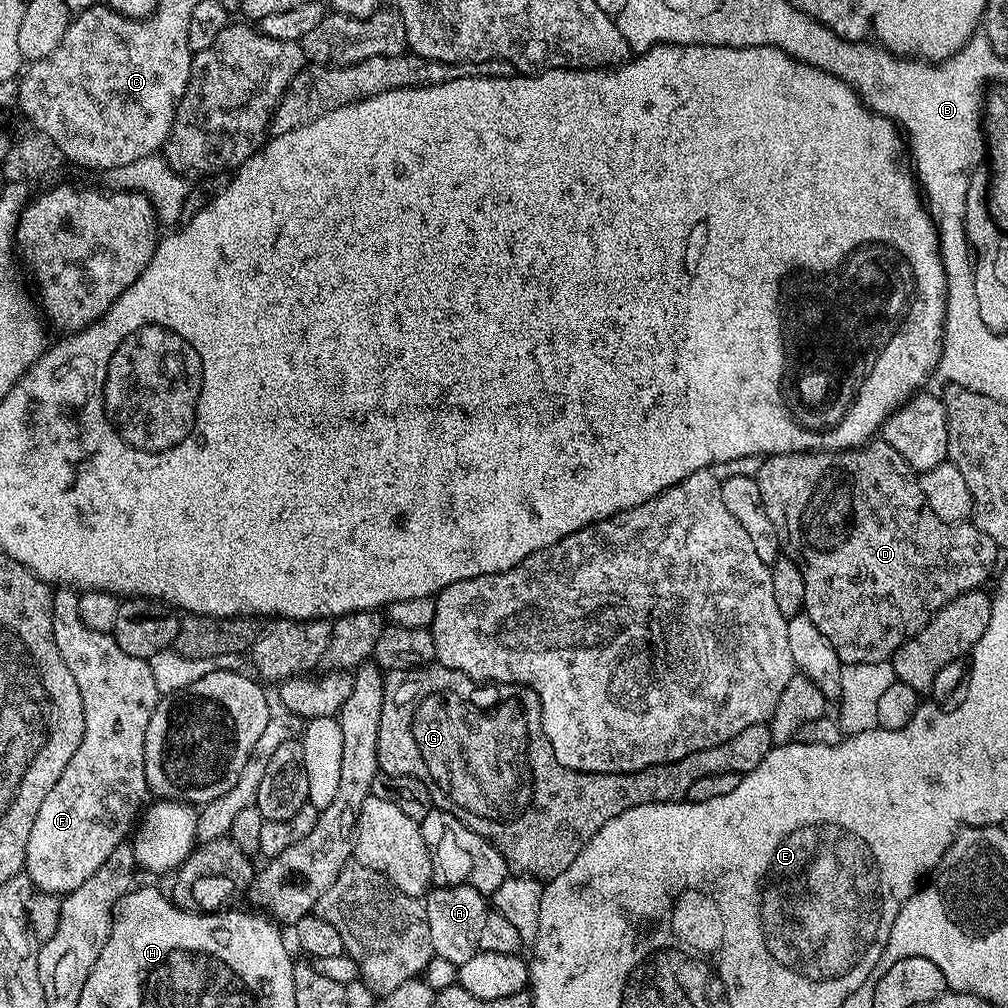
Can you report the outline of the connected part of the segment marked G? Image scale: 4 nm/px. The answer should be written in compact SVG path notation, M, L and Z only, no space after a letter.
M431 663L422 668L411 668L410 670L394 670L387 673L384 677L384 697L382 698L382 718L378 722L378 762L380 771L386 774L402 774L403 776L415 776L421 780L428 788L428 793L432 799L433 805L440 808L443 812L454 814L474 834L478 834L483 840L489 840L490 843L502 854L502 858L508 864L509 873L518 876L533 876L534 879L541 882L547 882L558 878L574 858L578 858L580 851L610 822L610 818L618 818L618 814L626 814L626 810L634 810L634 806L643 804L679 804L688 800L688 791L694 782L706 778L710 774L730 774L739 772L741 774L754 770L770 754L773 747L772 735L768 729L767 723L746 726L742 734L734 734L726 742L718 746L710 746L706 750L698 750L694 754L686 754L686 758L678 758L674 762L664 764L655 764L649 768L643 768L637 772L579 772L570 770L562 766L554 758L550 742L544 733L542 726L542 706L538 694L533 688L526 687L525 684L497 684L495 682L484 682L471 680L468 676L463 676L458 670L447 668L438 663Z

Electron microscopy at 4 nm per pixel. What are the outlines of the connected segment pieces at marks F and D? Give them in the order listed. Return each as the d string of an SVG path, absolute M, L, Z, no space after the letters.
M60 586L53 591L52 625L54 626L54 634L52 637L58 646L58 654L62 654L62 662L66 662L66 666L70 666L70 674L74 674L74 682L78 682L78 690L82 694L82 706L84 707L84 733L78 750L74 750L66 770L62 770L62 778L58 778L58 782L54 782L50 794L46 794L46 799L43 800L42 806L38 810L38 818L34 818L34 827L30 829L30 842L26 842L26 858L24 859L24 872L31 878L33 889L40 891L41 888L42 891L56 896L55 898L63 898L68 893L78 890L78 886L82 886L82 882L86 882L86 878L90 878L90 874L94 874L94 870L98 870L98 866L102 866L102 862L106 862L106 858L110 858L110 854L114 854L114 850L119 844L125 843L126 837L133 831L134 825L150 796L146 782L146 766L144 765L146 726L150 726L150 718L162 695L160 687L154 682L152 664L142 658L134 658L134 654L126 654L126 650L122 650L122 646L118 646L115 636L107 632L90 630L90 626L86 626L86 622L82 622L82 618L78 614L79 601L80 598L75 587Z
M883 438L842 452L766 456L755 477L762 506L766 506L766 515L778 530L783 555L802 570L802 582L806 582L804 612L833 646L842 665L891 660L898 646L914 638L942 606L962 594L983 589L997 571L994 538L982 534L971 522L942 522L922 498L916 469Z

